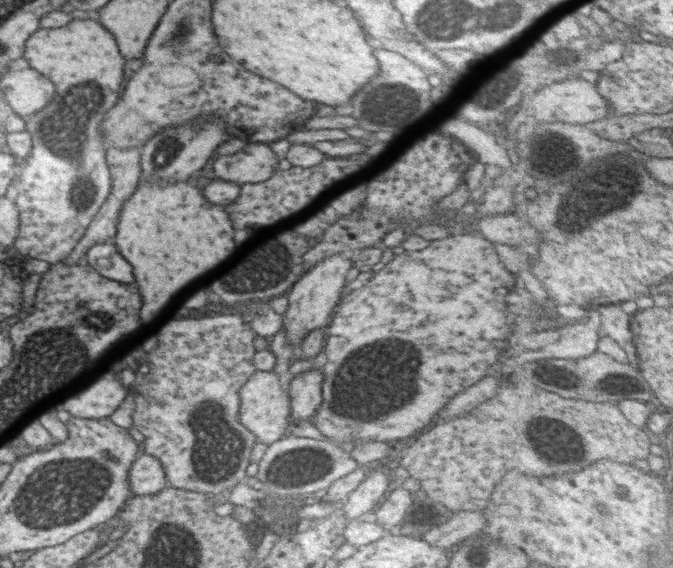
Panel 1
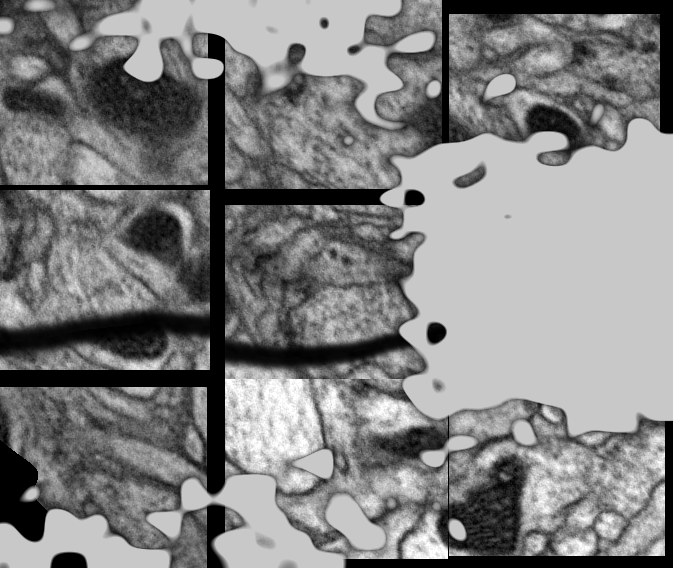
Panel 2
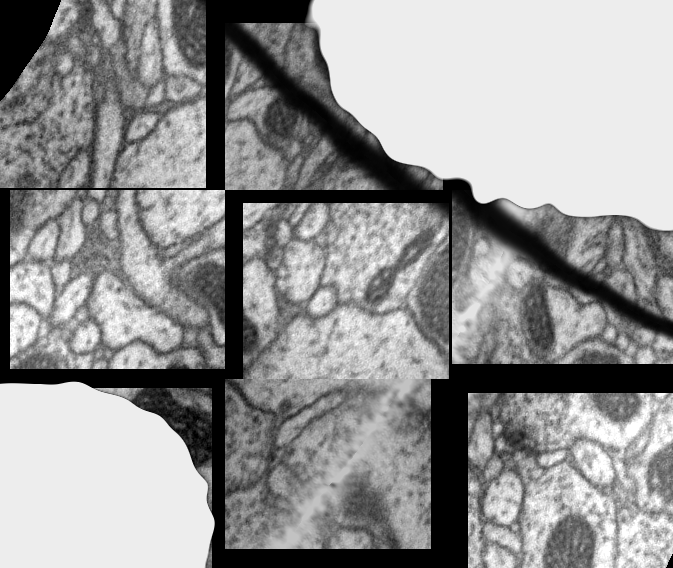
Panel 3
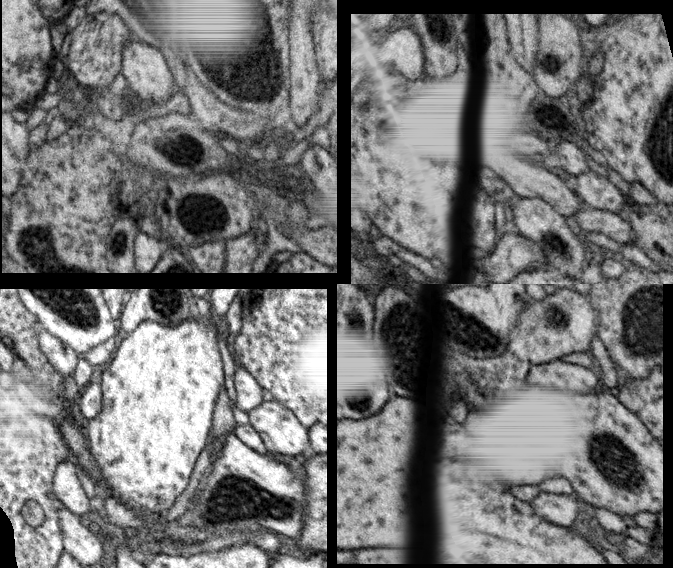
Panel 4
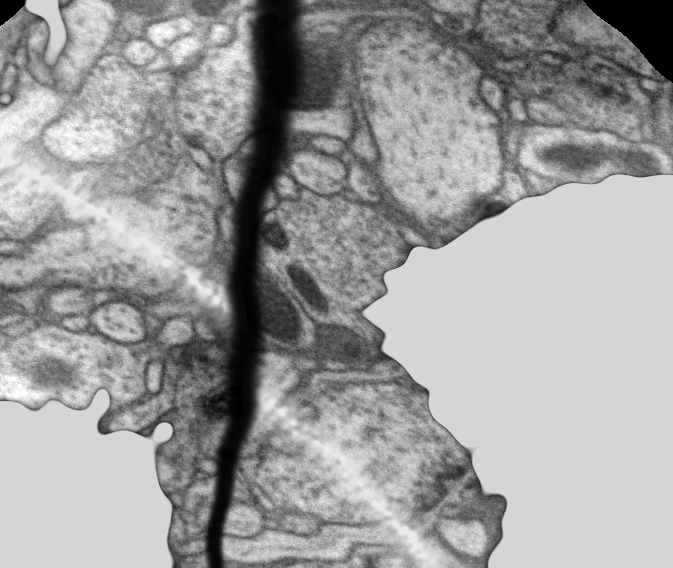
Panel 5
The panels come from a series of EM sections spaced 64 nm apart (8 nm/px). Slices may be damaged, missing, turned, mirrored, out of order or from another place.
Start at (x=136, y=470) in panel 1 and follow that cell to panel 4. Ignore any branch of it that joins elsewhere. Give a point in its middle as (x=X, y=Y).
(x=558, y=375)

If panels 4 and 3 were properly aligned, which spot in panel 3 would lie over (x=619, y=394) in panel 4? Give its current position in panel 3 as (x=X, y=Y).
(x=619, y=504)

